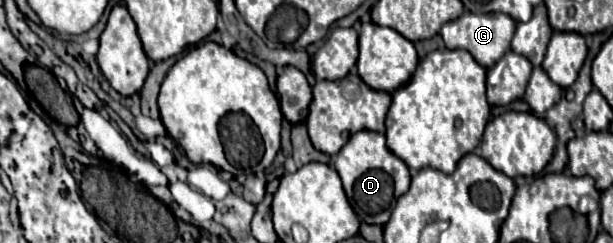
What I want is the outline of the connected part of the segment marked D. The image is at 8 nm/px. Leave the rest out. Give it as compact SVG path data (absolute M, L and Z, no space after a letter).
M367 129L357 131L349 137L349 141L337 153L333 167L337 169L347 199L357 211L359 219L371 225L385 225L389 221L395 201L409 189L411 181L409 167L393 151L389 151L389 147L385 145L385 135Z

